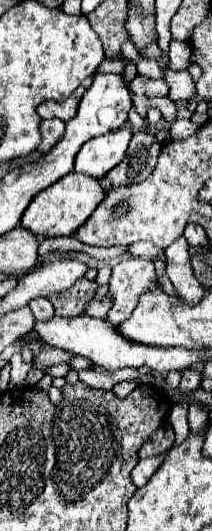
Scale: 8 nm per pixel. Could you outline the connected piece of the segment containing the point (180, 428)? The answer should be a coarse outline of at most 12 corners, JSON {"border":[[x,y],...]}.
{"border":[[173,406],[167,420],[175,430],[175,446],[187,440],[187,410]]}

